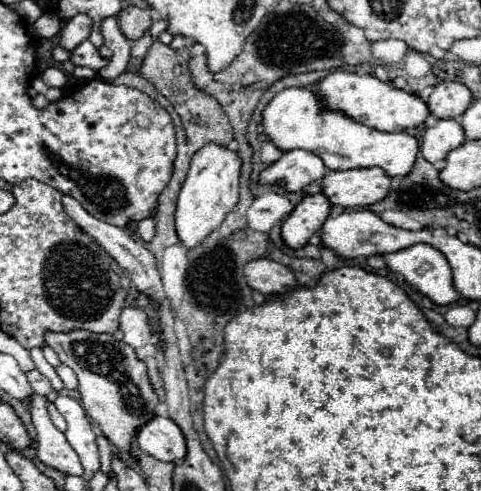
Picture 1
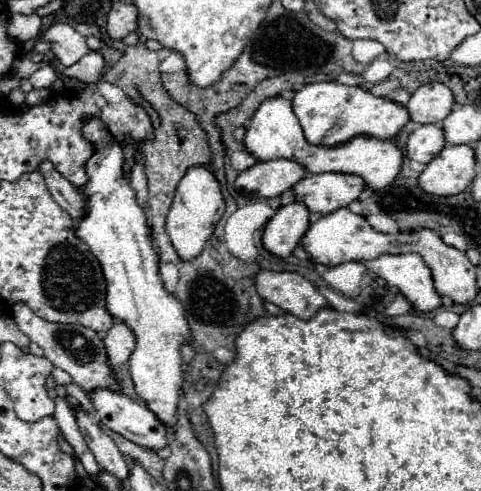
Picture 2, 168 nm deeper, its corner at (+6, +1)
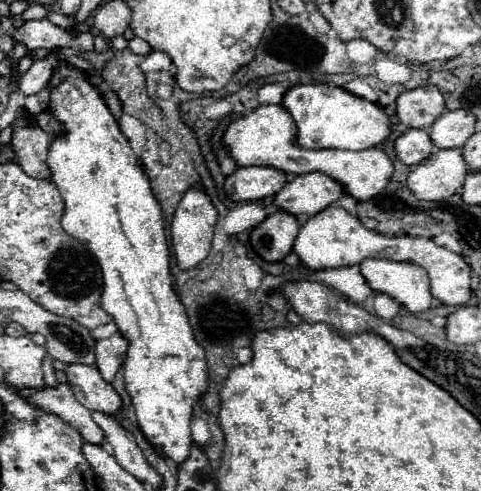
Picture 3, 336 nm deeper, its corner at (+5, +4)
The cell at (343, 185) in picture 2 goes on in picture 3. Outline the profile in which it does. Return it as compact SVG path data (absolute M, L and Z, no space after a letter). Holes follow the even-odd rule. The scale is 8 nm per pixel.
M315 171L295 175L291 181L287 181L287 185L275 195L275 205L291 215L305 213L311 217L345 195L345 187L339 181Z

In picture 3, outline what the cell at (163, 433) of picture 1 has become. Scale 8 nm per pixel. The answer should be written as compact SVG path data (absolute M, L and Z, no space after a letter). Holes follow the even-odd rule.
M79 363L69 365L67 379L77 401L89 411L105 411L107 415L115 417L123 409L119 393L109 383L105 383L105 379L101 379L97 367Z

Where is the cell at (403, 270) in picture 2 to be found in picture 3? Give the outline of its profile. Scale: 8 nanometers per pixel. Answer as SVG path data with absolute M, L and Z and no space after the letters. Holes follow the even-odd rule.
M365 259L359 267L373 291L387 293L411 313L421 313L431 307L429 275L423 267L409 261L387 259Z

